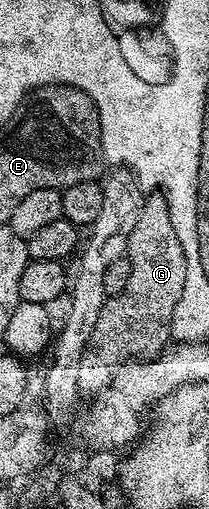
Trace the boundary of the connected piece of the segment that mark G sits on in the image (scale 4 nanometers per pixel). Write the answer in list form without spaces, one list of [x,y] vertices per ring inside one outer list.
[[[154,192],[145,195],[140,216],[127,238],[124,256],[132,264],[132,276],[128,276],[128,288],[124,288],[124,292],[107,297],[91,339],[84,348],[78,386],[83,395],[101,394],[123,366],[135,360],[157,358],[171,341],[170,322],[184,292],[186,265],[165,197]]]

